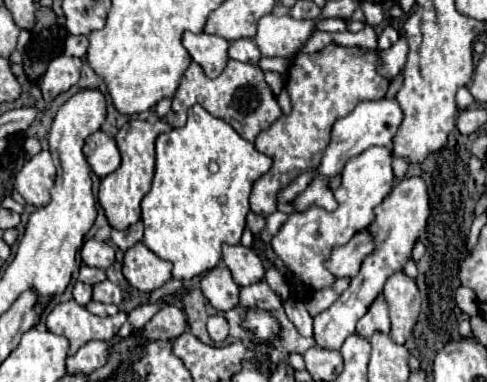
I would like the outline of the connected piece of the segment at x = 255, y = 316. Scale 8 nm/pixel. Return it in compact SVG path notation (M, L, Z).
M250 308L250 310L246 312L244 328L254 330L258 342L266 342L266 340L270 340L270 338L278 332L278 322L276 322L266 310Z

